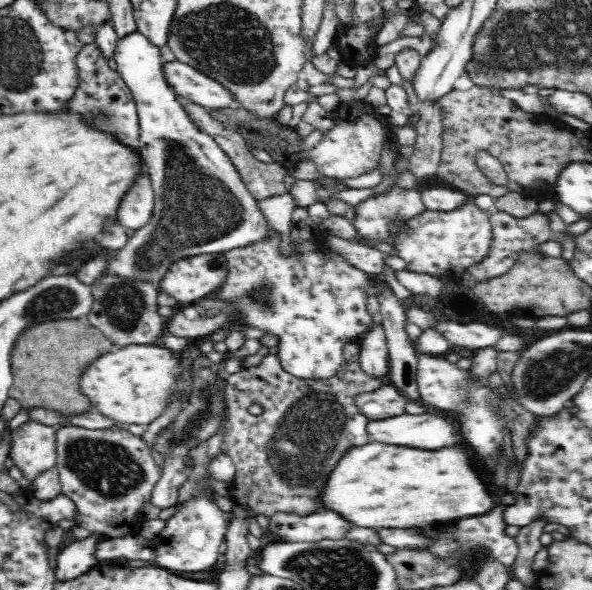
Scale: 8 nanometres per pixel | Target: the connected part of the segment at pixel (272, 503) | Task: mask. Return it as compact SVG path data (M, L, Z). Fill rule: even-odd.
M357 342L346 344L342 368L328 380L298 380L281 367L277 355L267 354L255 369L240 369L230 374L225 382L229 419L221 449L231 455L235 465L235 477L230 486L231 500L248 501L256 514L265 514L269 518L277 512L308 514L318 508L318 494L338 458L349 448L371 441L366 430L369 419L355 407L353 398L360 393L374 392L386 383L382 377L368 374L362 369ZM254 404L263 408L262 414L248 413L248 408Z

